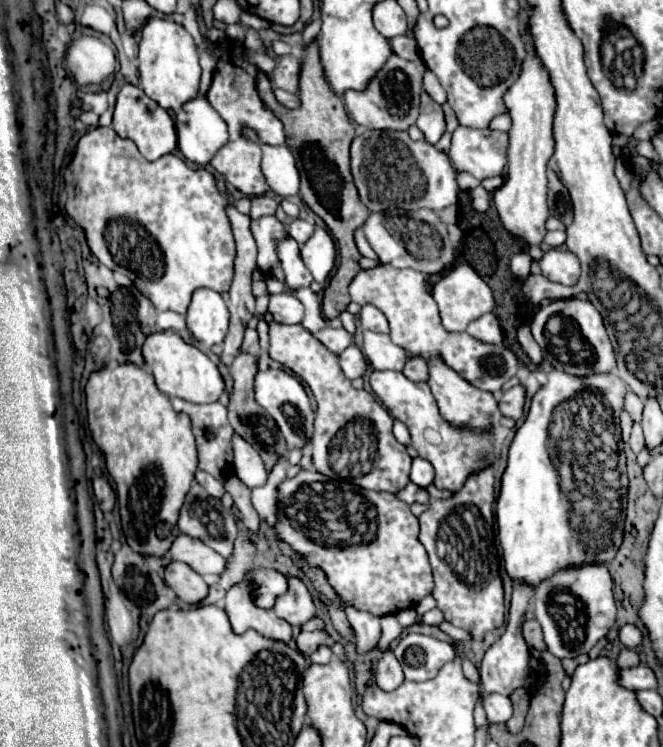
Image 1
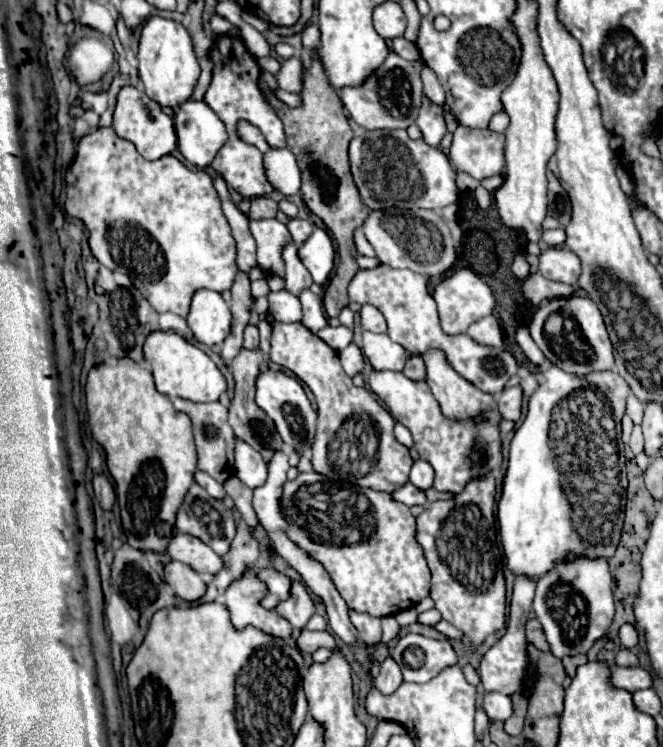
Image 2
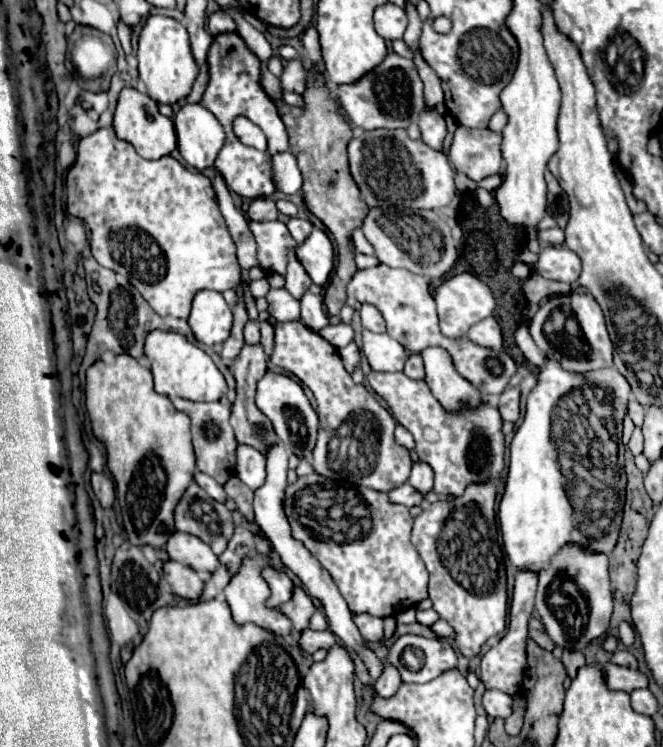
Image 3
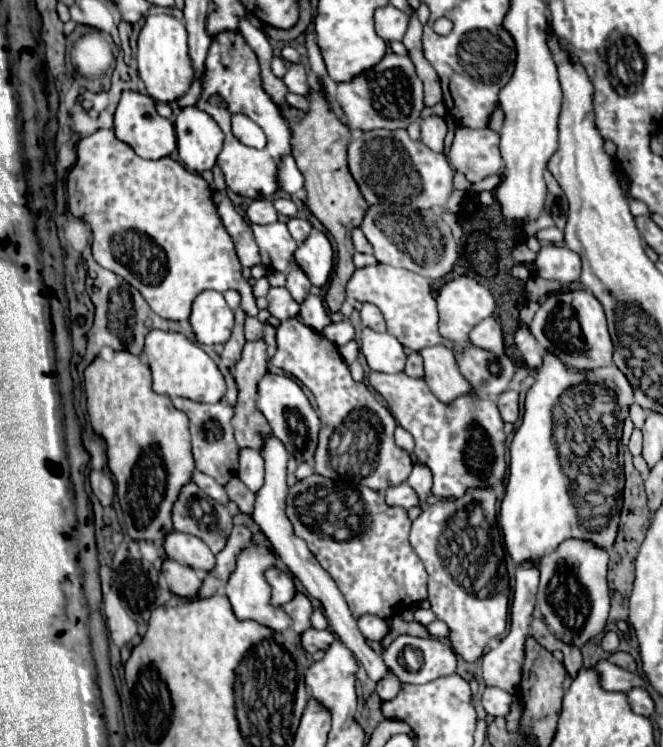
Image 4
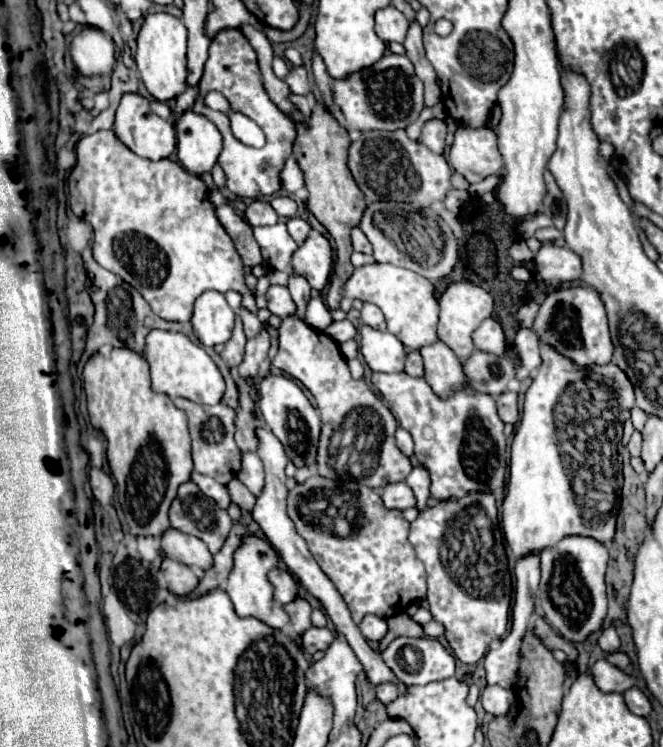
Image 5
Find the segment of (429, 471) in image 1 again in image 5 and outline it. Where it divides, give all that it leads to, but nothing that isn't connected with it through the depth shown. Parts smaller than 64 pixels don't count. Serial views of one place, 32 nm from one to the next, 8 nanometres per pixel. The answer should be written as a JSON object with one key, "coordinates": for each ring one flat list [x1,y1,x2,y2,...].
{"coordinates":[[414,468,408,478,406,478,406,484,412,488,414,496,416,496,416,508,422,512,426,508,426,502,430,498,430,478,428,478,428,472,424,468]]}

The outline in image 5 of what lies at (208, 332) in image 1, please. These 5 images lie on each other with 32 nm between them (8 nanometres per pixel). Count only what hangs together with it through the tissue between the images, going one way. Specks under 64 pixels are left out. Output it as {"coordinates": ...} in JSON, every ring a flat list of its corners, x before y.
{"coordinates":[[208,290,196,298,192,326,204,346,226,344,234,328,234,310,228,306,224,294]]}

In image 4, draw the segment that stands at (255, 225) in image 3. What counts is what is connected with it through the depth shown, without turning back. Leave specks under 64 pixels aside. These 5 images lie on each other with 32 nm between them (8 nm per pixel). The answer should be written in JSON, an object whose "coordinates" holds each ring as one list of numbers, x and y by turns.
{"coordinates":[[274,222,274,224,264,224,264,226,252,224,252,230,260,248,262,266,266,266,268,270,286,272,292,260,292,254,298,248,286,224,284,222]]}

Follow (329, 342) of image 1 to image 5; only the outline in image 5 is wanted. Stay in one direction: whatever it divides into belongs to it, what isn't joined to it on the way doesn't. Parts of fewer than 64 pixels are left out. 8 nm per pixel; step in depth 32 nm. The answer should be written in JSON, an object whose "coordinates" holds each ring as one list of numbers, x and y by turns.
{"coordinates":[[340,320,340,322,332,322,326,330,324,330,330,338,334,338,338,344,350,340,356,336,356,328,350,320]]}

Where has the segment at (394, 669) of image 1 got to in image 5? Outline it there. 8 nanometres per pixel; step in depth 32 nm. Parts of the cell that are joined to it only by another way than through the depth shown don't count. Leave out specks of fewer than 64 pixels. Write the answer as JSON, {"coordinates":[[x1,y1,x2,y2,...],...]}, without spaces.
{"coordinates":[[380,684,380,686,376,686,375,689,376,698,378,698,384,706,388,706,388,704,390,704,392,700,396,700,396,696,398,696,394,684]]}

